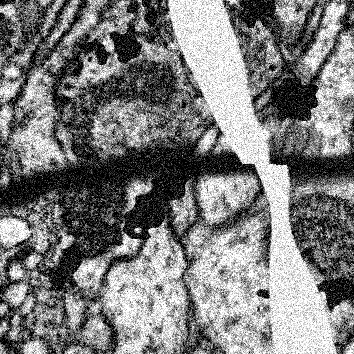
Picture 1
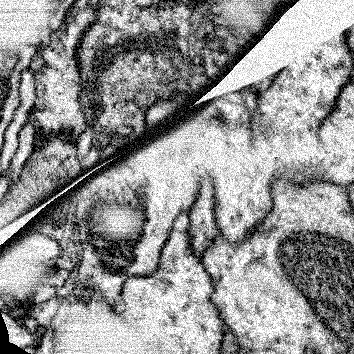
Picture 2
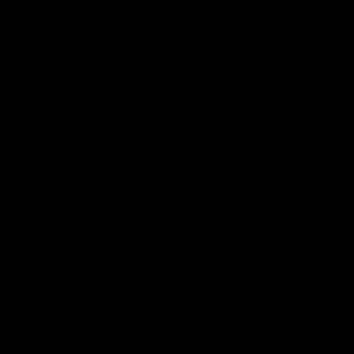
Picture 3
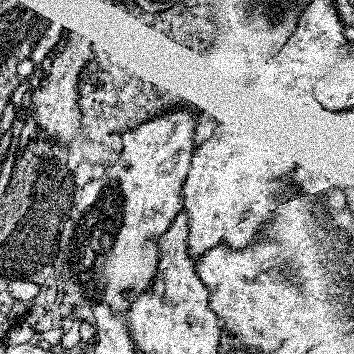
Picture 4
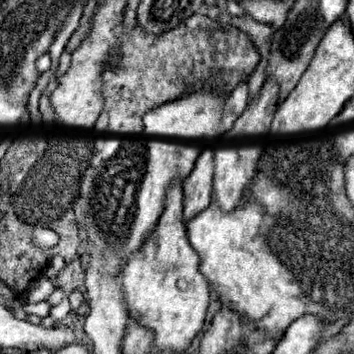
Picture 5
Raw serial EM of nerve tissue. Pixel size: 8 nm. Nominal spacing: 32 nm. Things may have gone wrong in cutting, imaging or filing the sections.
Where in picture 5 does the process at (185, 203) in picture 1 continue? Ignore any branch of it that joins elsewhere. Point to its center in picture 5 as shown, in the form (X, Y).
(200, 185)

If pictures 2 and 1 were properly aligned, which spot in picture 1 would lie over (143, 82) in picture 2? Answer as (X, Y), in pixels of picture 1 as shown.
(137, 127)

